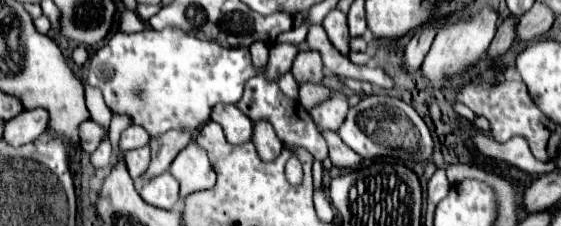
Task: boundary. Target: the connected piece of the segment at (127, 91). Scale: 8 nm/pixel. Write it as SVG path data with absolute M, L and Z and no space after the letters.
M146 27L142 33L116 33L102 49L88 59L86 83L102 91L108 109L114 115L128 115L132 125L140 125L150 137L158 137L170 129L196 131L210 119L210 109L218 103L238 103L244 91L244 83L256 75L264 75L264 67L252 63L246 47L226 49L214 41L198 39L178 27L164 27L160 31Z

